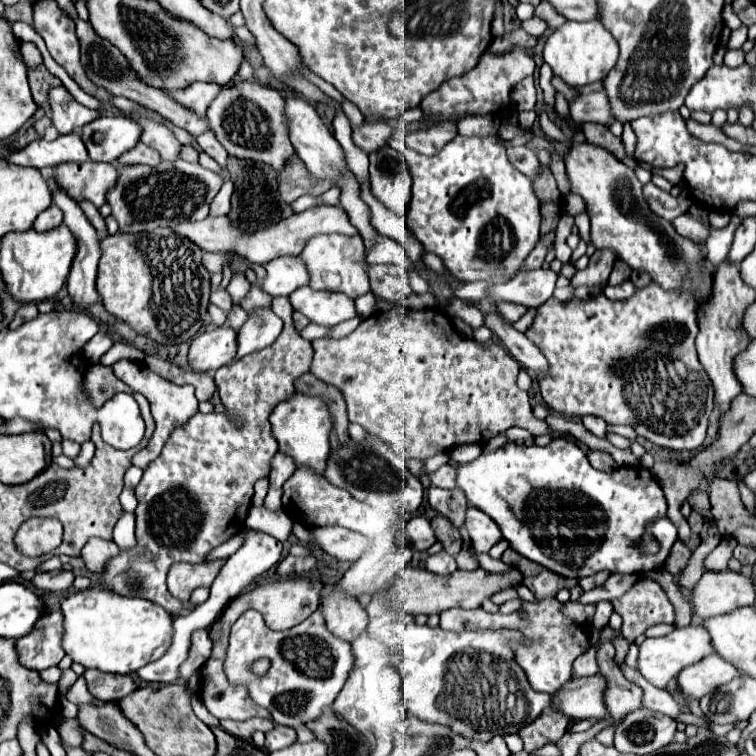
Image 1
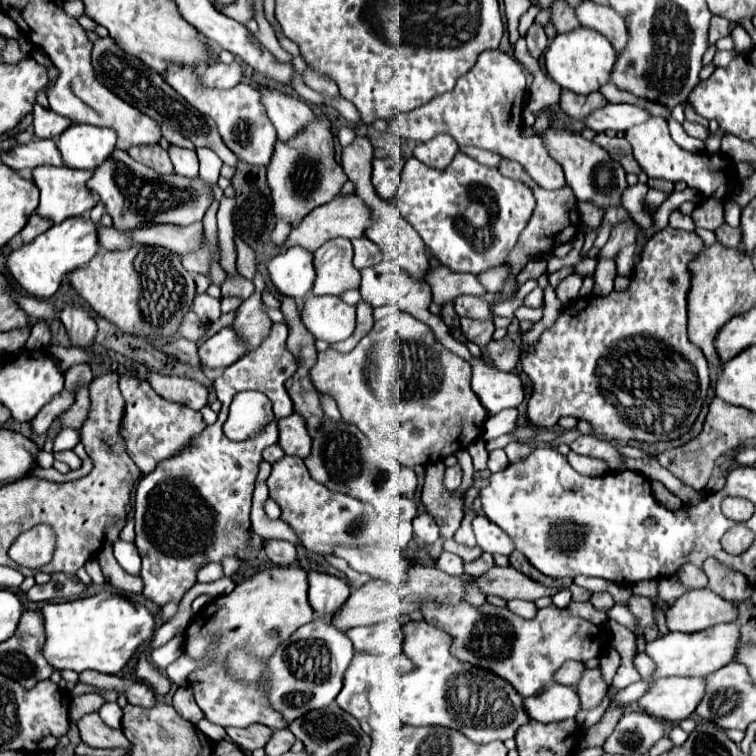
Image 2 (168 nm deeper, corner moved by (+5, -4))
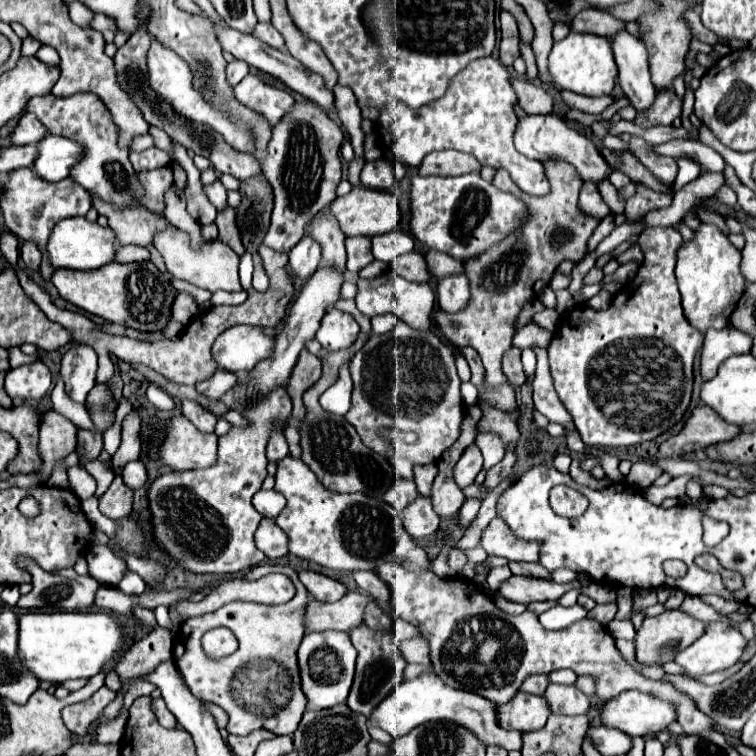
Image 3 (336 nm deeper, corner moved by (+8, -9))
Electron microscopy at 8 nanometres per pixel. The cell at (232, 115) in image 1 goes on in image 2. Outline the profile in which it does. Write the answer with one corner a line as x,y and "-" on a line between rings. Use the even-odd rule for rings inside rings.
170,63
166,67
164,81
174,91
178,91
192,107
196,107
204,115
210,115
216,121
224,143
242,161
254,163
254,165
268,165
270,163
270,157
272,157
272,151
274,151
274,143
276,143
276,131
274,131
274,125
270,123
270,119
266,115
266,109
260,103
260,93
252,85
238,83
232,89
204,87
200,81
194,81
192,67
190,65
182,65
182,63

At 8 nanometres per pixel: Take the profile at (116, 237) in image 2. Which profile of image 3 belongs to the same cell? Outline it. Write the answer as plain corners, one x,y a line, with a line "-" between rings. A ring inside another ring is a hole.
117,246
117,254
115,254
117,262
143,262
149,260
149,252
141,246

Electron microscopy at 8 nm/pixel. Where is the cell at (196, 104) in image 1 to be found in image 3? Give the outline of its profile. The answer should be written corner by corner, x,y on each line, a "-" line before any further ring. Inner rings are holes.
233,60
231,64
227,64
227,82
229,82
231,86
237,86
247,74
249,74
249,66
247,66
245,62

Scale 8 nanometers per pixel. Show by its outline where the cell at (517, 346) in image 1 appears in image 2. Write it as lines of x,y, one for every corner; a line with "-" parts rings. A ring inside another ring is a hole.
458,295
454,301
454,311
460,317
472,317
472,319
488,319
490,317
490,303
480,295

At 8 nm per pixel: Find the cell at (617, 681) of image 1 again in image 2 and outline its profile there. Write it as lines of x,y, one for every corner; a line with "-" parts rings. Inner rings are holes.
586,669
582,673
582,679
576,685
576,693
580,697
580,707
582,709
594,709
602,697
606,695
608,685
604,683
602,675
598,669

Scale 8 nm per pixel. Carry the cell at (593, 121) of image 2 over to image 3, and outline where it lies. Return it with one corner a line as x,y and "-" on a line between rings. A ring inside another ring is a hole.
659,92
655,98
655,104
647,112
637,112
635,120
631,120
637,126
653,128
653,126
667,126
681,114
681,100
675,96
675,92

